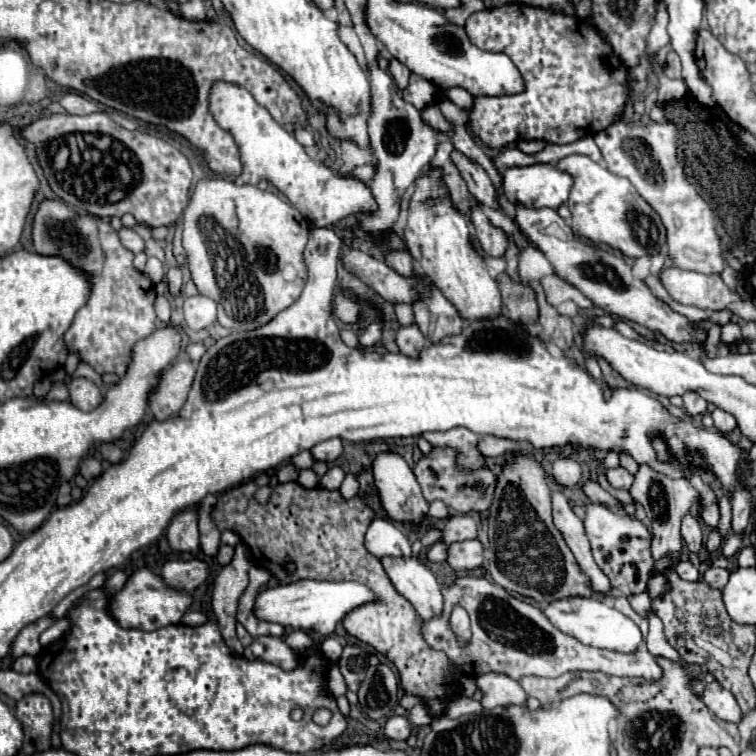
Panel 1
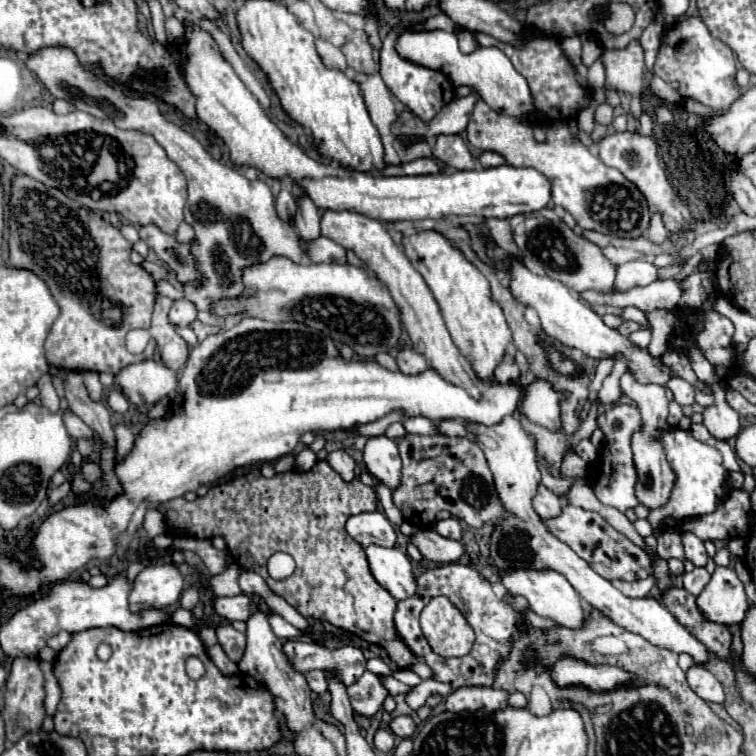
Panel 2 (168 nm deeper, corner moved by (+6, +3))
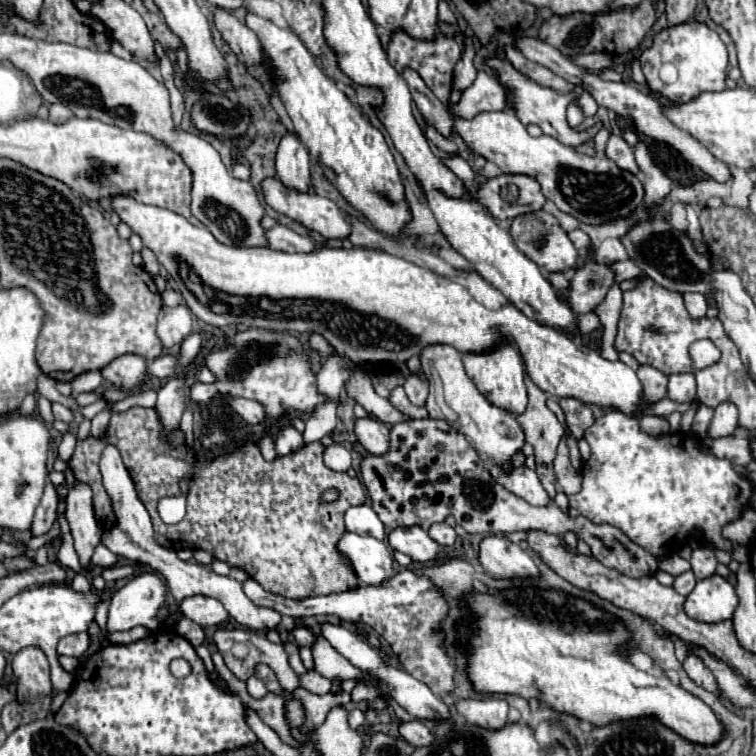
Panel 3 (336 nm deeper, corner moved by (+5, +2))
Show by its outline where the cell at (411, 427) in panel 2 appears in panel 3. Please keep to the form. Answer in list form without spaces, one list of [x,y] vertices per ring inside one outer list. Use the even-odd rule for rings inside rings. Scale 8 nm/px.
[[[351,371],[349,375],[349,381],[345,385],[345,391],[347,395],[357,401],[367,413],[375,415],[377,419],[381,419],[383,423],[389,423],[389,425],[395,425],[399,421],[407,421],[409,417],[401,411],[397,411],[387,399],[379,397],[375,391],[373,391],[373,385],[371,385],[371,377],[363,371]]]

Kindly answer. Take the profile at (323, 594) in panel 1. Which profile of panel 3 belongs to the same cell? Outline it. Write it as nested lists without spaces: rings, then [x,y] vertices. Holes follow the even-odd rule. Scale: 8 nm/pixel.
[[[191,595],[179,603],[179,613],[201,627],[213,627],[227,619],[227,611],[221,601],[207,595]]]

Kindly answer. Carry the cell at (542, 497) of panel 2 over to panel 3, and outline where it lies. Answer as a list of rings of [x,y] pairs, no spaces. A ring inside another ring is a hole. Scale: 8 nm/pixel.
[[[525,465],[515,467],[513,471],[497,471],[497,467],[491,467],[491,475],[507,491],[525,499],[529,505],[547,505],[549,503],[549,497],[545,493],[545,489],[541,487],[537,473]]]

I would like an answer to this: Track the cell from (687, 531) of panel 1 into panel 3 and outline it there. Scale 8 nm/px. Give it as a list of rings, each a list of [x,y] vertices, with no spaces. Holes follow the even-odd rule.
[[[697,547],[689,561],[691,561],[691,571],[695,573],[697,579],[707,579],[715,575],[717,559],[709,547]]]

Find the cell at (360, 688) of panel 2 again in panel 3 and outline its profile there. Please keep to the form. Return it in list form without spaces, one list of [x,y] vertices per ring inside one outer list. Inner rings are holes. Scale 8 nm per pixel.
[[[299,687],[297,691],[293,691],[289,695],[293,699],[297,699],[301,703],[303,711],[305,711],[305,723],[301,725],[303,733],[309,733],[309,731],[317,729],[325,721],[329,709],[335,707],[335,701],[337,701],[337,697],[333,697],[331,693],[315,695],[315,693],[311,693],[311,691],[303,689],[303,687]]]

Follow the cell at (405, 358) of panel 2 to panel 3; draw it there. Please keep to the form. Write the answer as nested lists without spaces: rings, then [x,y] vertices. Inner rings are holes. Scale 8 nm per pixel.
[[[409,375],[403,387],[405,387],[405,393],[407,393],[407,397],[409,397],[409,401],[413,405],[417,405],[417,407],[423,407],[425,405],[425,399],[427,399],[427,393],[429,393],[427,391],[427,383],[423,383],[415,375]]]

